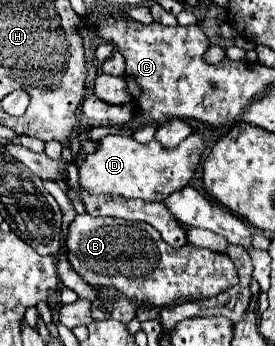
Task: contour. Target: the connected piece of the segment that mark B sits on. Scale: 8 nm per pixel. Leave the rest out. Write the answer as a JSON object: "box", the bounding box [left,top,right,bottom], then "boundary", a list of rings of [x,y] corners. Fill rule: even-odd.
{"box":[68,214,238,308],"boundary":[[[78,214],[68,226],[68,262],[94,288],[114,288],[138,308],[160,308],[176,300],[212,298],[238,284],[234,262],[208,248],[172,248],[142,222]]]}

